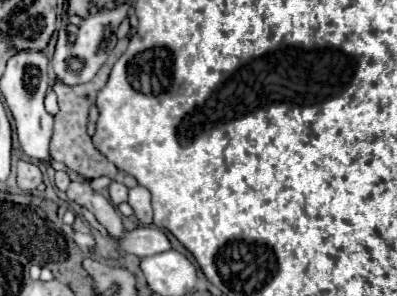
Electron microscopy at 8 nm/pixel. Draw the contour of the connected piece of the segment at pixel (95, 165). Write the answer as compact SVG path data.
M117 46L111 54L109 54L109 60L103 64L103 68L97 72L97 76L87 82L87 84L75 84L75 86L69 86L69 84L63 84L61 80L55 80L53 84L53 92L57 94L59 98L59 114L55 116L55 132L53 132L53 138L51 138L51 156L59 162L63 162L69 170L93 180L93 178L99 178L99 176L109 176L113 178L115 182L121 182L125 184L127 188L133 188L137 186L137 180L119 170L115 164L111 164L91 142L91 136L87 134L87 122L89 122L89 108L95 104L97 100L97 94L101 92L101 88L107 84L107 78L109 78L109 72L115 64L115 60L119 58L121 54L121 48L123 46Z

